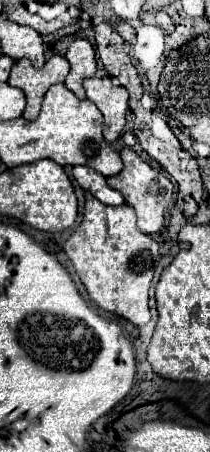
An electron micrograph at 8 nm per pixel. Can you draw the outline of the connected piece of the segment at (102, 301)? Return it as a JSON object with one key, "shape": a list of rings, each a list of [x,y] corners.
{"shape":[[[89,192],[85,198],[87,204],[83,222],[75,234],[69,236],[63,248],[97,306],[123,316],[135,326],[145,326],[151,320],[147,294],[153,280],[153,270],[161,260],[159,244],[137,228],[135,210],[131,210],[131,206],[107,206],[95,200]]]}

